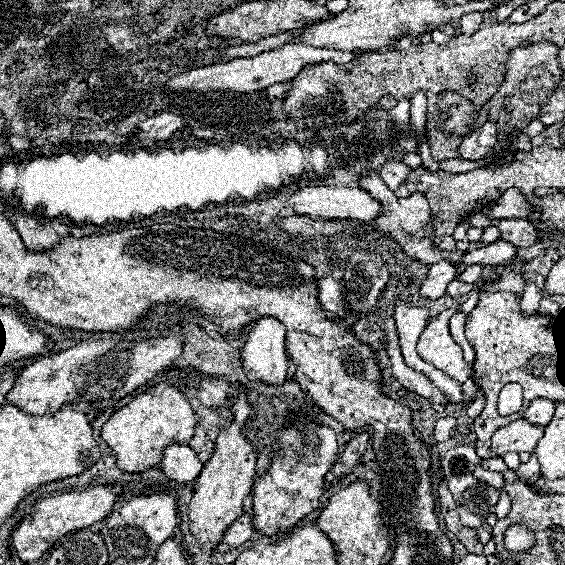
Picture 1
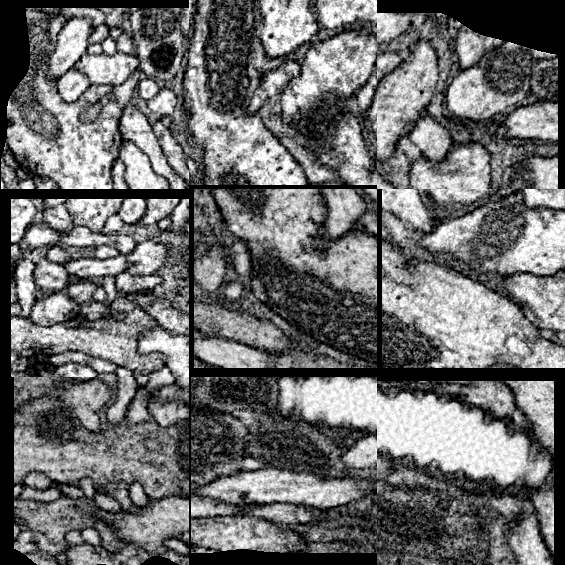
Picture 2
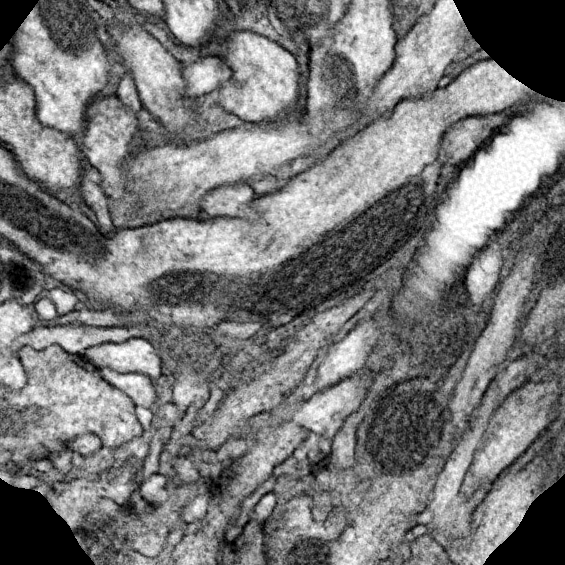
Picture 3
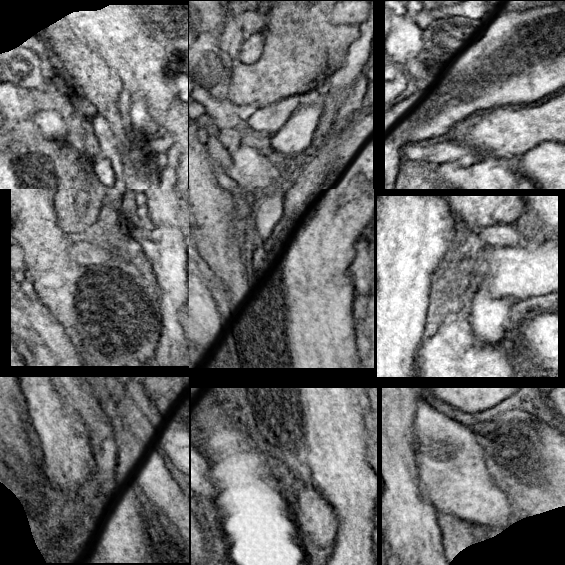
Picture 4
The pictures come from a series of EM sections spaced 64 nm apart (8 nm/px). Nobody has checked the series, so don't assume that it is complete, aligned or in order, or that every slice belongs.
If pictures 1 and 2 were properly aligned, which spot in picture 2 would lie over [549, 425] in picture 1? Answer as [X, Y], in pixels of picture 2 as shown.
[61, 73]

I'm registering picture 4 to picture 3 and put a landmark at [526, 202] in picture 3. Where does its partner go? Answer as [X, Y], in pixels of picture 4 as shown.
[225, 541]

